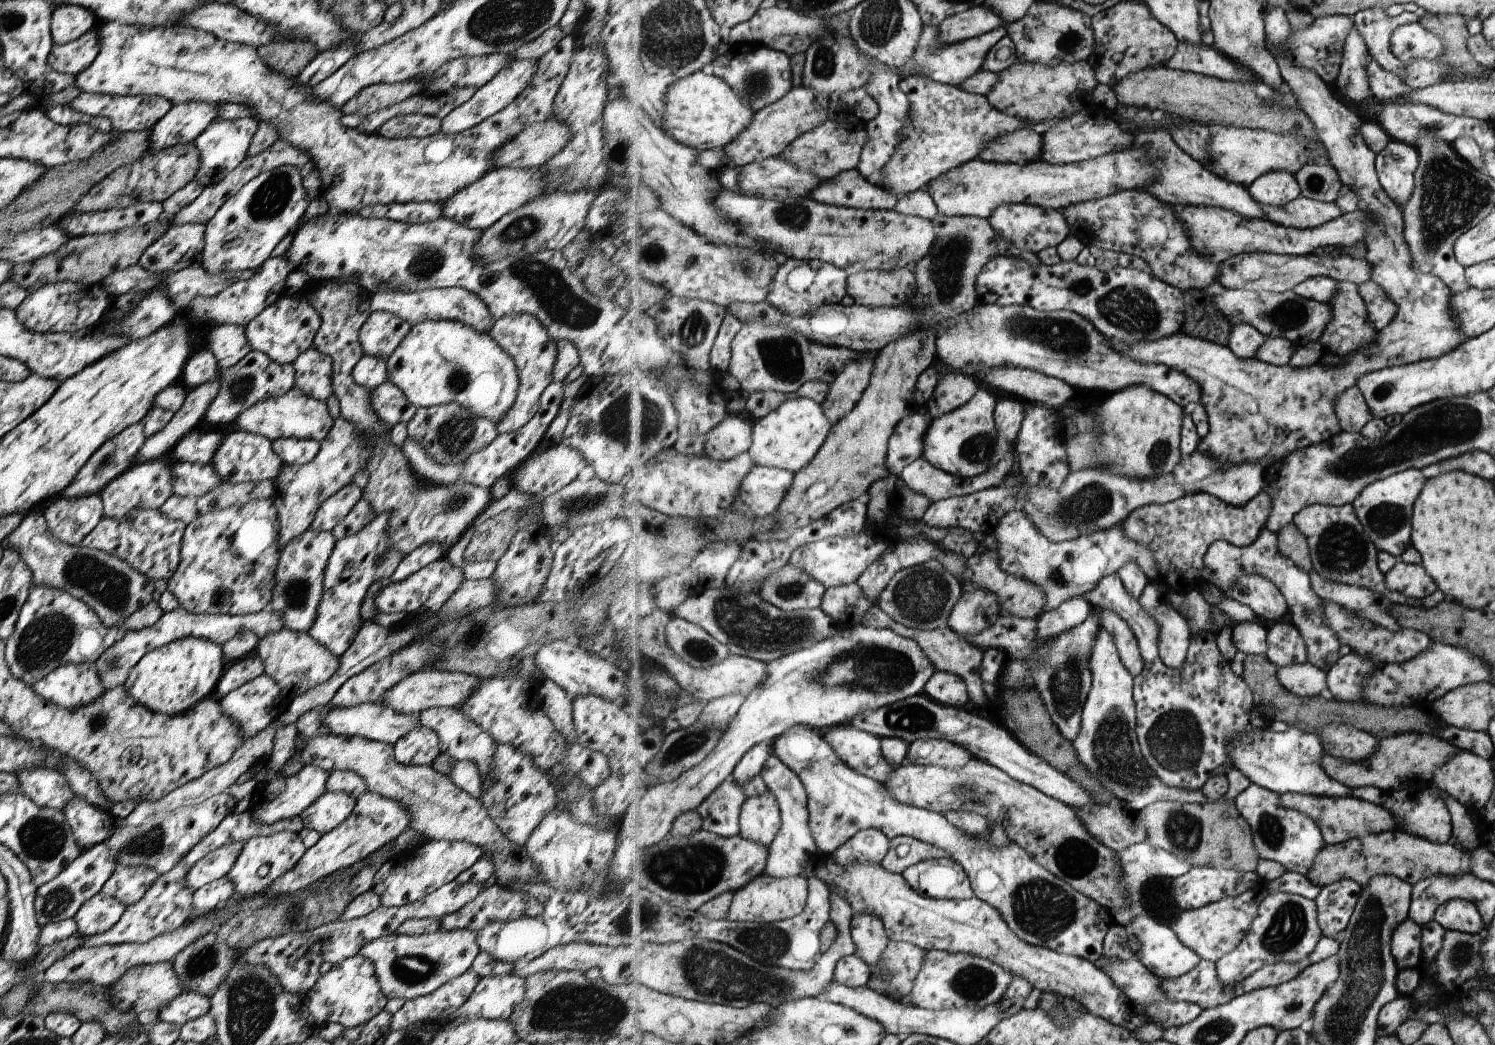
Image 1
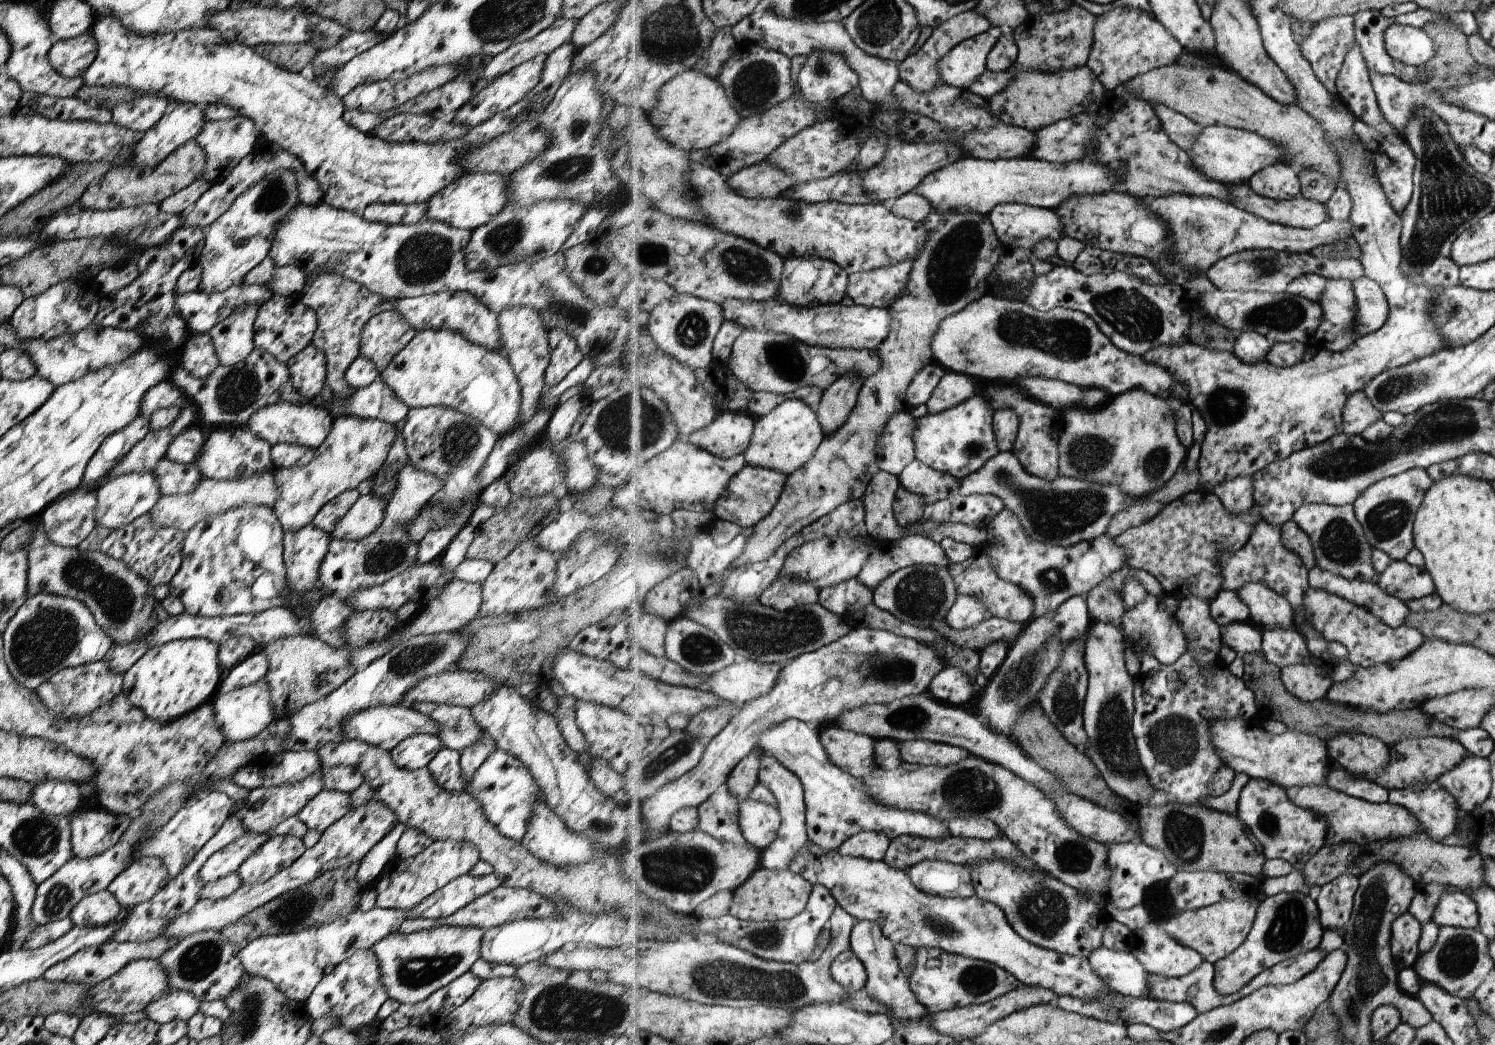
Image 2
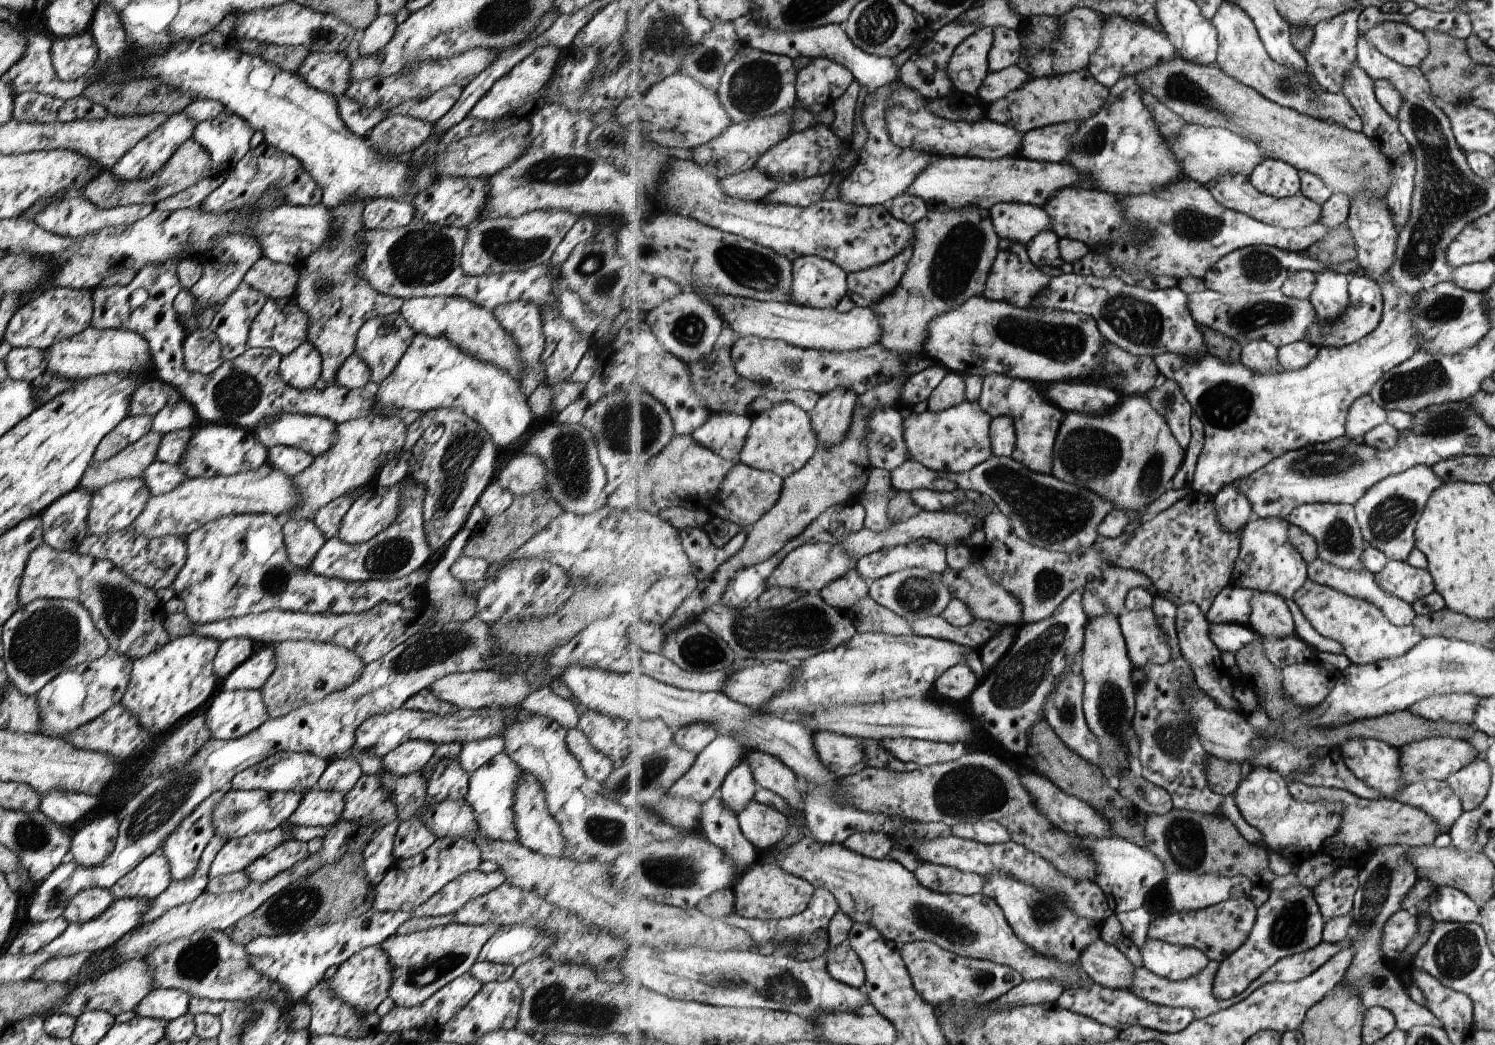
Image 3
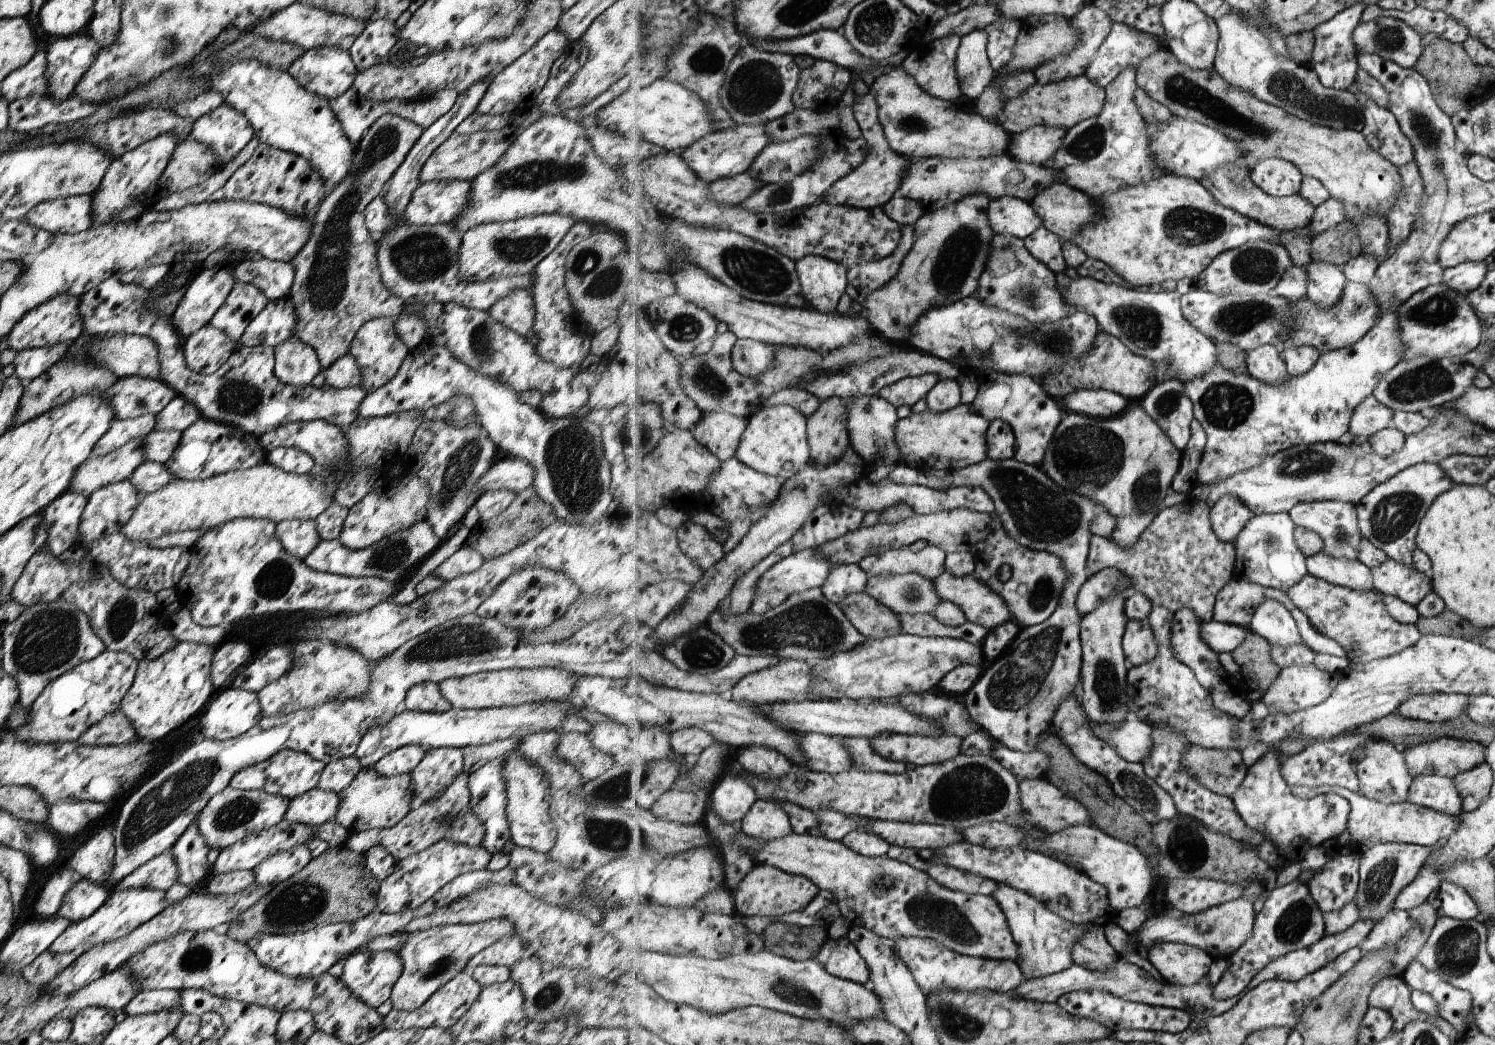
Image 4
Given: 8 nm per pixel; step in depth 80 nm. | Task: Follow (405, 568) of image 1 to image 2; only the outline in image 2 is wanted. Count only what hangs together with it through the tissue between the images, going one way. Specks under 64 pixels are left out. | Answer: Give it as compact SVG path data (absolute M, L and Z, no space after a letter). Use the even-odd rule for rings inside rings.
M435 405L409 409L402 428L403 446L410 464L418 471L431 473L442 481L439 490L429 497L426 506L440 507L448 514L448 521L440 527L431 527L419 540L415 565L428 563L443 552L449 541L468 522L472 505L481 492L478 472L485 464L497 436L473 417L455 409Z

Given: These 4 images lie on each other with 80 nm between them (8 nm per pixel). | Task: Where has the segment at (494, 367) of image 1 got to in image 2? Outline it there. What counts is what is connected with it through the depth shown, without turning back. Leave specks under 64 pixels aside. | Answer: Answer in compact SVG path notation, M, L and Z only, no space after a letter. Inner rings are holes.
M423 329L415 331L413 338L390 360L390 363L378 374L396 396L409 409L443 405L465 416L473 417L499 438L515 430L520 413L520 388L506 356L495 351L471 344L457 331L446 329Z

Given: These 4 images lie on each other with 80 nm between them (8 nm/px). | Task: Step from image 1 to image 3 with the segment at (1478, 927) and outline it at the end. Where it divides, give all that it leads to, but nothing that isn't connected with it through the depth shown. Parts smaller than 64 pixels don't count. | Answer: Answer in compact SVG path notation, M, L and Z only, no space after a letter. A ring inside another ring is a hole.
M1437 886L1429 898L1429 910L1435 922L1449 921L1475 923L1479 906L1462 890L1450 886Z

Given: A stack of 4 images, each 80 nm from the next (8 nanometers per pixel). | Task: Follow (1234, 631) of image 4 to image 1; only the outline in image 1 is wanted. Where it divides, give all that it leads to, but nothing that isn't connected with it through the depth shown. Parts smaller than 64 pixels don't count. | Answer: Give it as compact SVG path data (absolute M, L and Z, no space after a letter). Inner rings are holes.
M1262 620L1236 623L1232 639L1238 650L1247 655L1265 655L1268 652L1269 625Z

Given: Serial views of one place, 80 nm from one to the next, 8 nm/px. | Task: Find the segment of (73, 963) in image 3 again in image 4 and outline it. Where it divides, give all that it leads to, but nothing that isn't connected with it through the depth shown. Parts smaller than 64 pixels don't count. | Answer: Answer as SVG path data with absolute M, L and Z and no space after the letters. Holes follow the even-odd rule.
M49 949L40 952L28 965L22 968L21 975L30 985L41 987L53 978L63 967L69 966L76 953L52 953Z

